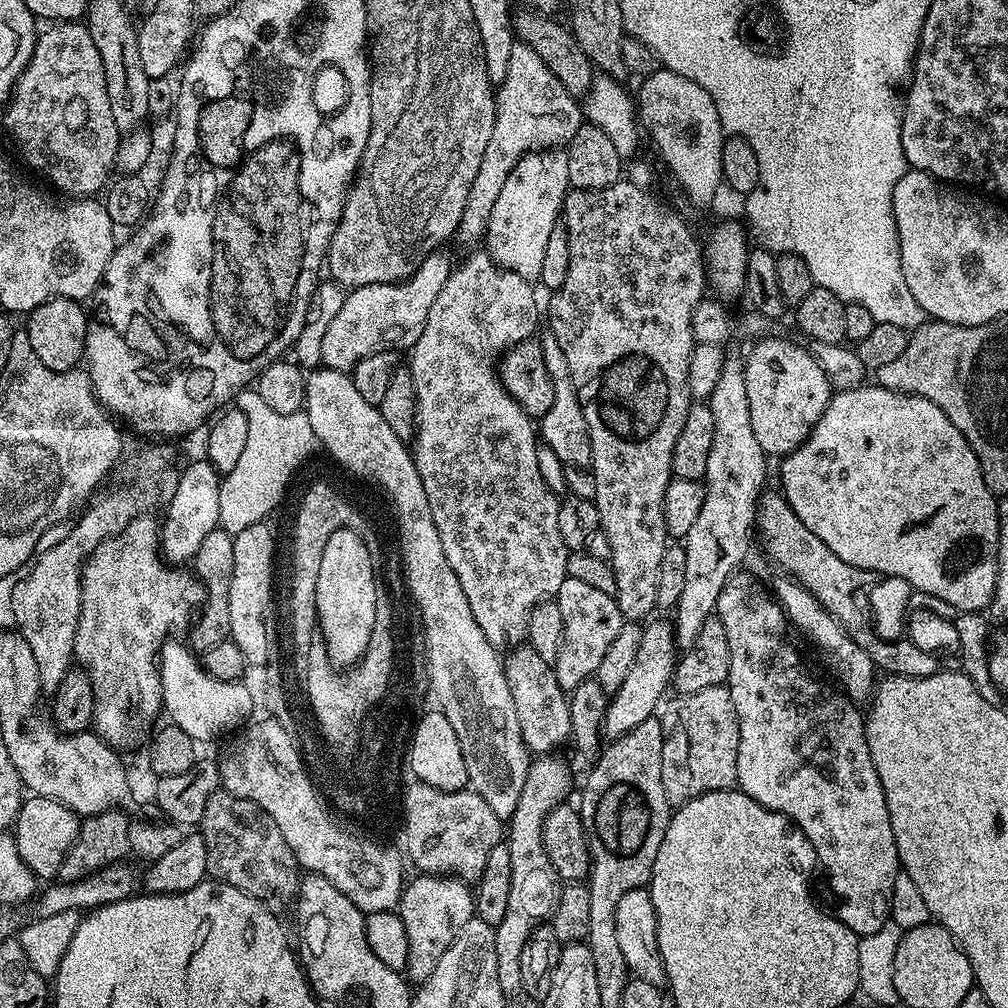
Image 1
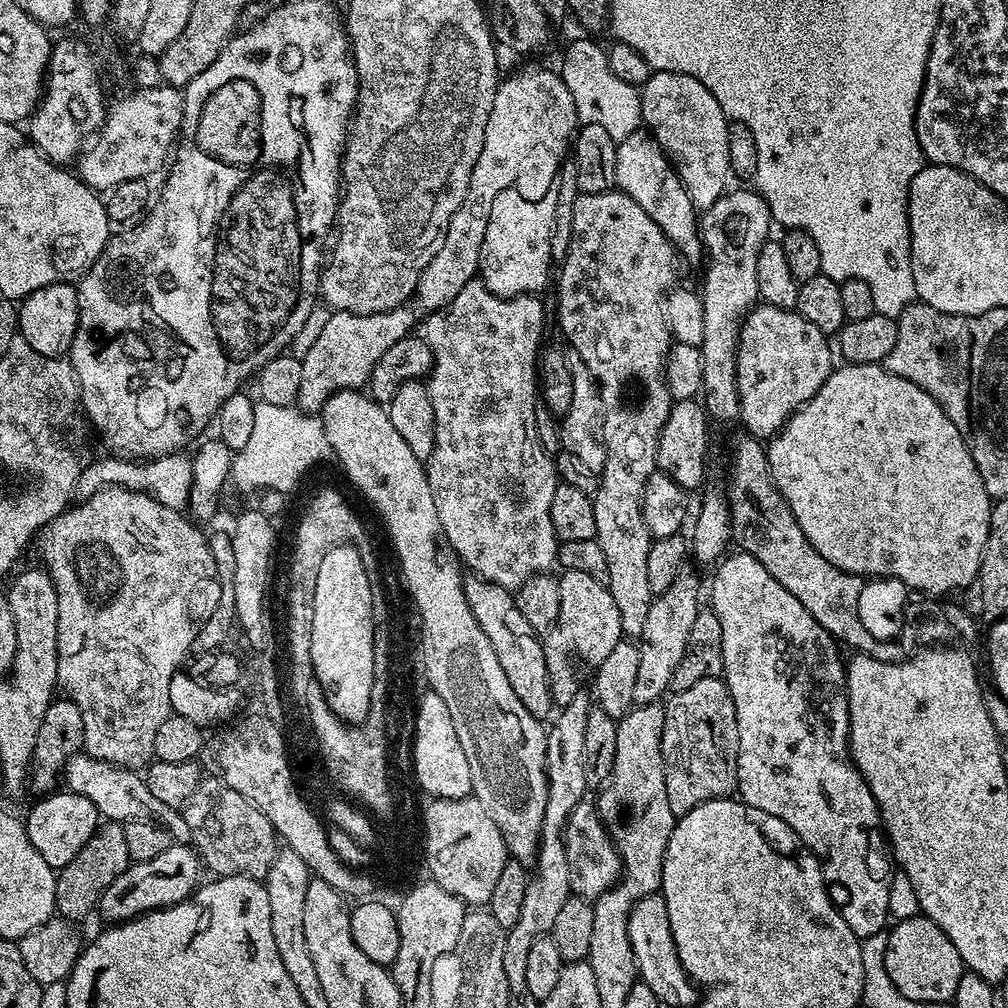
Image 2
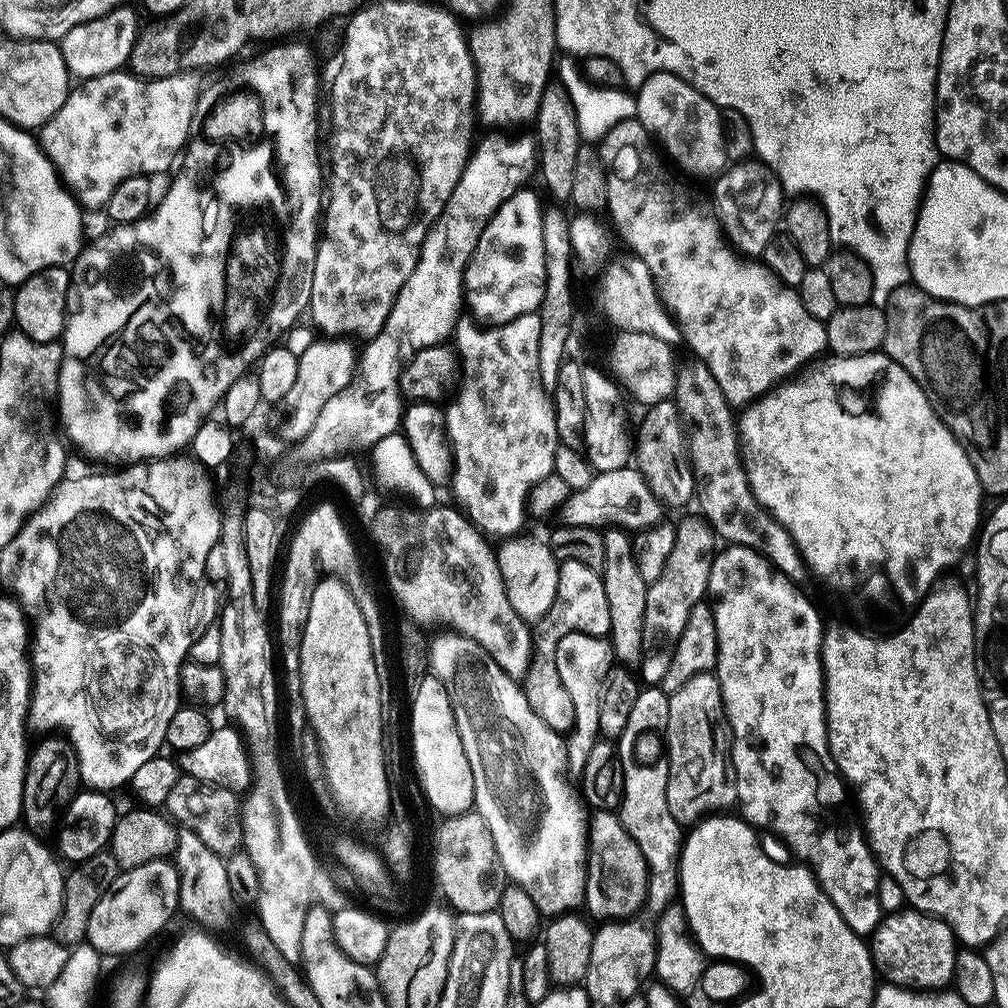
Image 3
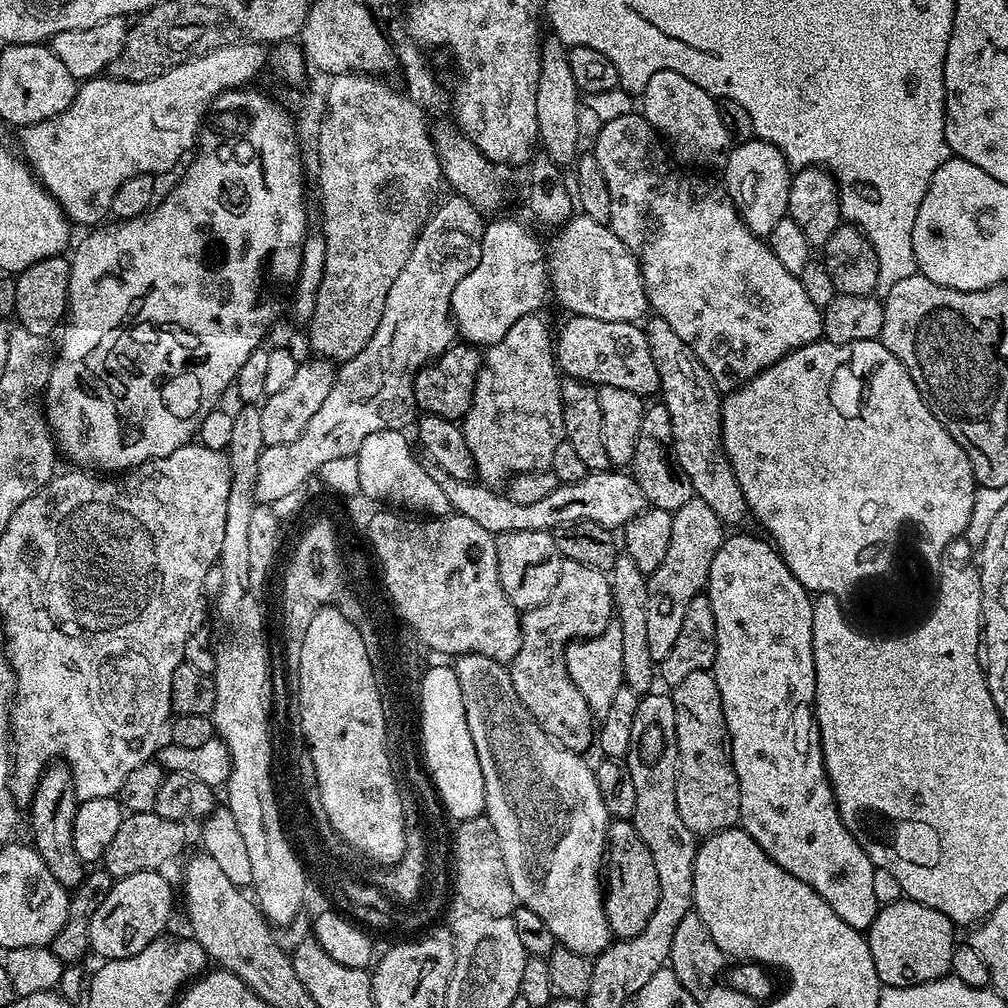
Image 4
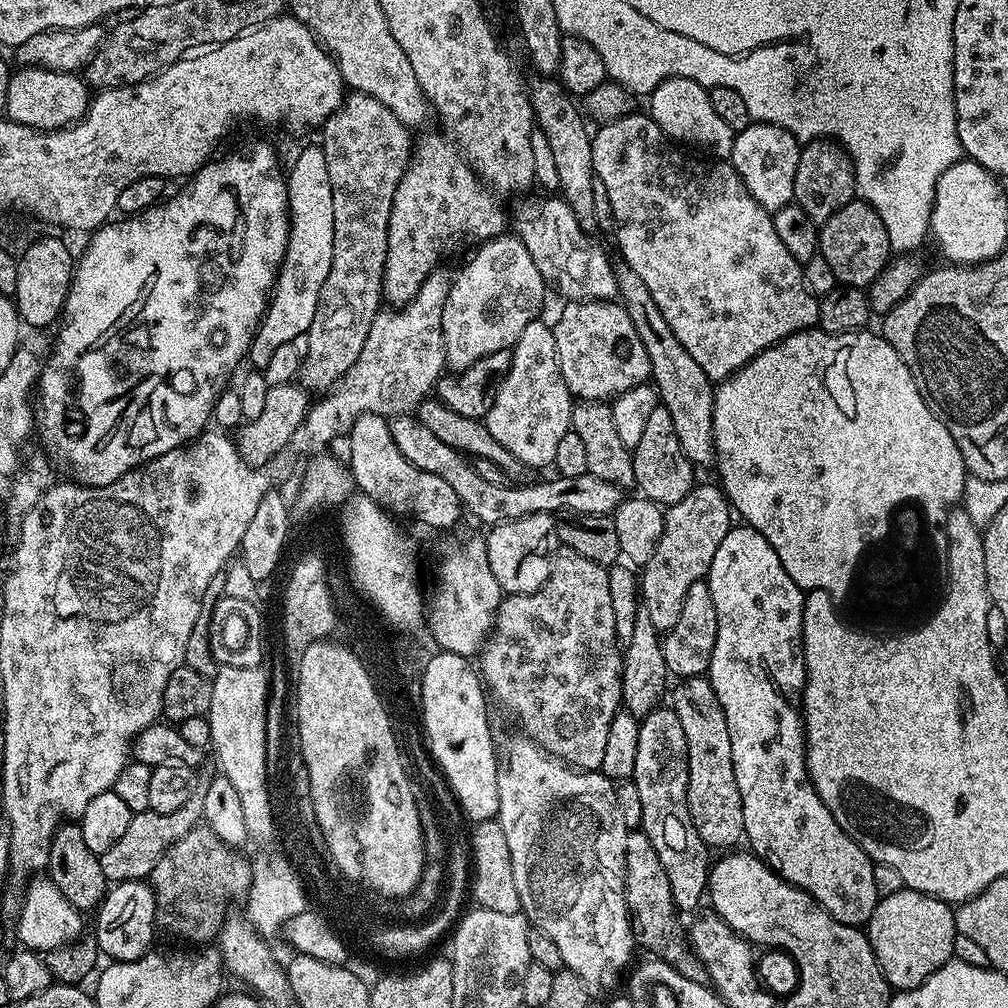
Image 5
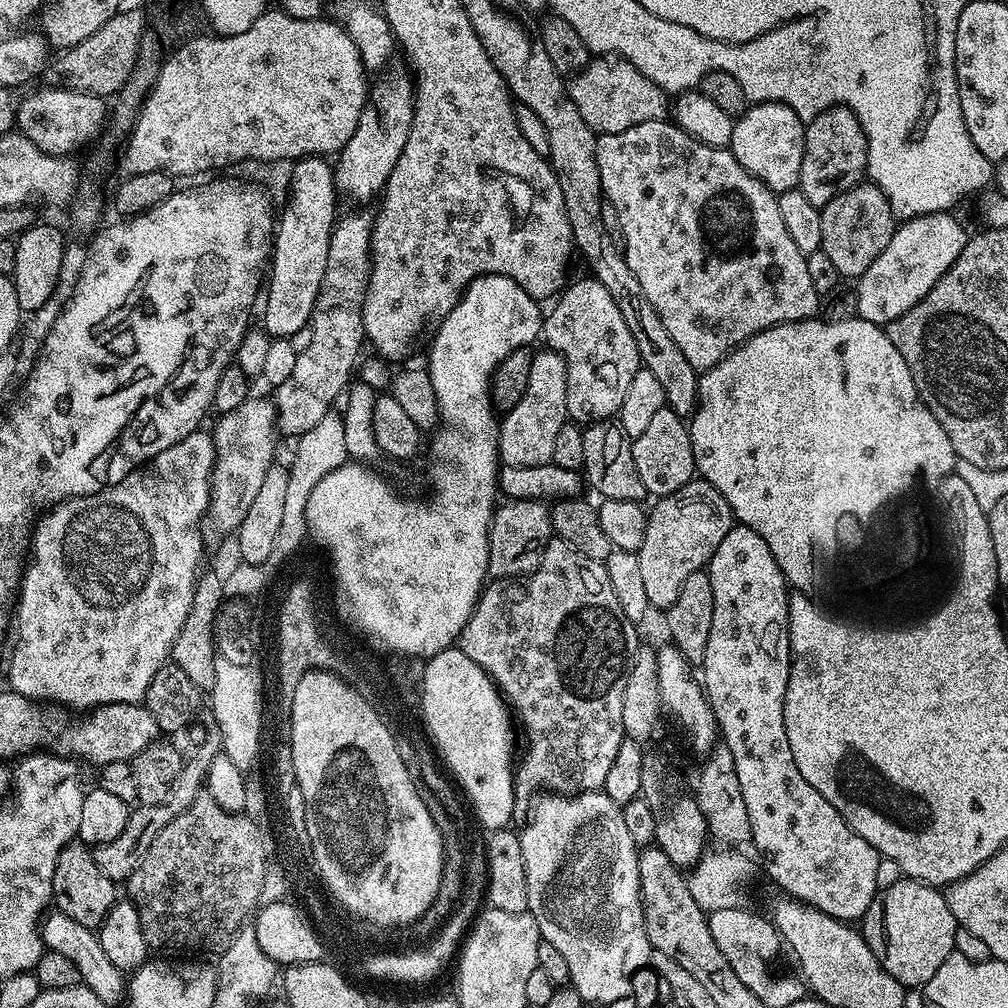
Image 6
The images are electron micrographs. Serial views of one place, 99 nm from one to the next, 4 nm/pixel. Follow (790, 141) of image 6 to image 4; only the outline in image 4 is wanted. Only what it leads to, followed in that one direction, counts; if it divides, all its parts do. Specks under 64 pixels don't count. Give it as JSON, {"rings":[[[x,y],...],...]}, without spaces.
{"rings":[[[753,138],[737,143],[727,153],[724,166],[723,183],[736,212],[754,235],[767,238],[770,230],[788,216],[793,173],[787,158],[770,141]]]}

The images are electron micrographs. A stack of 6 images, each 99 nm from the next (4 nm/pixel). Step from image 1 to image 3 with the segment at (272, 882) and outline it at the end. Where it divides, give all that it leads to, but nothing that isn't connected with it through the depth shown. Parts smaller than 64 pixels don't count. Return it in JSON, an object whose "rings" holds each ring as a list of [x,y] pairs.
{"rings":[[[182,774],[178,782],[174,782],[170,798],[166,798],[163,807],[180,828],[188,828],[198,834],[198,838],[202,838],[202,842],[206,842],[206,846],[217,855],[227,858],[241,847],[244,838],[242,800],[232,789],[220,788],[216,784],[207,784]]]}

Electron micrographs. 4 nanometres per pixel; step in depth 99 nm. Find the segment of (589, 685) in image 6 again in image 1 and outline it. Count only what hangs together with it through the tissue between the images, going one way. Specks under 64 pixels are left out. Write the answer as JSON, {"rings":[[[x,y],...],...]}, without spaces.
{"rings":[[[565,576],[562,586],[555,594],[555,602],[562,610],[562,642],[556,655],[556,677],[561,687],[571,690],[580,683],[595,677],[599,664],[609,648],[610,642],[618,635],[618,630],[626,622],[621,616],[613,597],[594,590],[587,582]]]}

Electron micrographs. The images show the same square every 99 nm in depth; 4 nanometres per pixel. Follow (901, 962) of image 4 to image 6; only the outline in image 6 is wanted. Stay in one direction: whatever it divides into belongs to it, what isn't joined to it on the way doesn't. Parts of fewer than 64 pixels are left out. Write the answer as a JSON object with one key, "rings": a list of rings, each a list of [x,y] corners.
{"rings":[[[901,878],[894,882],[894,886],[879,889],[862,917],[863,924],[862,935],[874,958],[878,958],[886,974],[890,974],[908,990],[923,989],[924,984],[930,982],[930,978],[934,978],[938,966],[942,966],[942,962],[946,962],[946,958],[952,955],[956,946],[958,925],[954,914],[950,914],[947,895],[939,887],[924,884],[921,880]]]}

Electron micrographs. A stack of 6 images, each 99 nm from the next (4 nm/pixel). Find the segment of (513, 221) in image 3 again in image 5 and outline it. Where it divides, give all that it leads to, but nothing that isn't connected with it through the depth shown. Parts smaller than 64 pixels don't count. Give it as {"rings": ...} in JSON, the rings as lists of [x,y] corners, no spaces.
{"rings":[[[501,234],[483,241],[477,248],[480,249],[473,254],[472,261],[460,273],[455,273],[442,313],[445,358],[447,367],[452,370],[469,368],[474,362],[498,350],[511,349],[522,330],[526,330],[526,326],[530,326],[530,322],[541,315],[540,307],[544,304],[544,279],[542,274],[538,274],[538,266],[534,266],[534,258],[530,258],[530,250],[526,250],[519,236]]]}

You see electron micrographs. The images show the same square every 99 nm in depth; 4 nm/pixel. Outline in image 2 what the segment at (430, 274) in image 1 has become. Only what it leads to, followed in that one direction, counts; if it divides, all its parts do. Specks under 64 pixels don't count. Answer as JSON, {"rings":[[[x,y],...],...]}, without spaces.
{"rings":[[[401,306],[391,308],[389,312],[379,312],[369,316],[359,316],[353,312],[333,311],[322,330],[322,335],[314,341],[314,346],[310,346],[310,350],[302,357],[302,383],[298,385],[298,394],[296,395],[299,411],[305,414],[319,413],[323,404],[334,393],[344,389],[363,389],[367,385],[378,358],[382,358],[382,354],[386,354],[386,350],[390,350],[390,346],[394,346],[394,342],[398,342],[413,331],[410,309],[411,307]]]}

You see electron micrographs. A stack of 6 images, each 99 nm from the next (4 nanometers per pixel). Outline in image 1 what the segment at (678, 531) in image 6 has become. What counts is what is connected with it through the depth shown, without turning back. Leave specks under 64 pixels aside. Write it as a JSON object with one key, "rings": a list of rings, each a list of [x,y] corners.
{"rings":[[[652,618],[643,625],[642,642],[638,646],[638,658],[634,658],[634,666],[630,674],[626,674],[626,682],[617,692],[611,693],[608,708],[605,710],[603,731],[609,737],[625,736],[638,722],[646,722],[657,715],[656,707],[665,699],[664,691],[669,691],[675,661],[678,652],[676,630],[671,623]]]}

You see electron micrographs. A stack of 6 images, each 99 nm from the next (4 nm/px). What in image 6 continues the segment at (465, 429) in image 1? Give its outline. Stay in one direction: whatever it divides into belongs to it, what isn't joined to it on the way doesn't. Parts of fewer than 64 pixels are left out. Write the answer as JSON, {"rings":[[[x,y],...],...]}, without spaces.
{"rings":[[[537,351],[530,362],[530,380],[526,392],[513,408],[503,413],[500,425],[500,458],[510,466],[542,466],[551,464],[558,430],[569,423],[566,402],[566,362],[559,352]]]}

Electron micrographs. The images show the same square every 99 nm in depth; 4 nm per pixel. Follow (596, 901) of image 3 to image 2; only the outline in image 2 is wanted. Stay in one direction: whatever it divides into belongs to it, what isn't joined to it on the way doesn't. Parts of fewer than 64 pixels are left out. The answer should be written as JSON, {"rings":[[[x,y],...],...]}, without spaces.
{"rings":[[[591,799],[581,800],[564,824],[564,853],[566,866],[570,870],[570,890],[573,896],[581,896],[583,900],[595,902],[606,890],[616,885],[622,875],[620,855],[612,845],[612,839],[600,821],[595,803]]]}

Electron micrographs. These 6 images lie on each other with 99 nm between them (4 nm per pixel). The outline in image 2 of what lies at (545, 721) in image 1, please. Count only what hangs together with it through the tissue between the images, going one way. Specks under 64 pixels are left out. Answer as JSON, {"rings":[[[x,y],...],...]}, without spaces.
{"rings":[[[472,574],[463,581],[464,597],[486,638],[490,638],[490,646],[494,646],[494,654],[498,654],[498,666],[506,670],[506,679],[518,694],[518,702],[526,708],[531,716],[544,718],[554,708],[548,675],[546,674],[546,658],[541,637],[522,618],[522,610],[518,610],[515,595],[507,589],[491,584]]]}

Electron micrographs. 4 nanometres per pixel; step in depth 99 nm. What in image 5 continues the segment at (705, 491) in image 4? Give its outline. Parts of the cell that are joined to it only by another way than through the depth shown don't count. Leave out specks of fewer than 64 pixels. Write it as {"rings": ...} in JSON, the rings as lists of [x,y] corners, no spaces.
{"rings":[[[623,262],[615,265],[616,290],[619,303],[624,305],[626,314],[630,314],[630,322],[634,322],[634,330],[638,330],[638,338],[642,338],[642,346],[646,346],[646,354],[650,358],[654,385],[659,403],[670,410],[670,418],[674,421],[674,434],[678,434],[680,455],[698,467],[704,468],[716,459],[716,447],[712,437],[712,415],[714,414],[714,384],[708,379],[706,370],[690,358],[686,346],[674,338],[674,330],[662,318],[662,310],[658,310],[654,298],[650,298],[650,290],[646,290],[646,282],[630,270]]]}

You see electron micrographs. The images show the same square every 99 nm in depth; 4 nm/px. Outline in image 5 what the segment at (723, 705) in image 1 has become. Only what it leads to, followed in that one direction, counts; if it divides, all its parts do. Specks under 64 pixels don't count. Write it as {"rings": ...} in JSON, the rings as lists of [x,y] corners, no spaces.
{"rings":[[[707,675],[686,676],[670,692],[670,707],[682,722],[682,734],[688,743],[688,809],[698,838],[709,849],[732,850],[745,839],[742,822],[742,798],[734,778],[734,762],[730,754],[730,730],[726,730],[726,714],[714,694]]]}

